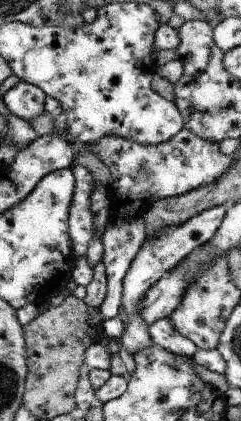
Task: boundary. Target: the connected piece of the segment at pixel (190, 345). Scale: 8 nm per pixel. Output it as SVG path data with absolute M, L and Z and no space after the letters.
M166 318L157 320L149 326L151 342L178 356L192 358L199 349L189 338L175 330Z

